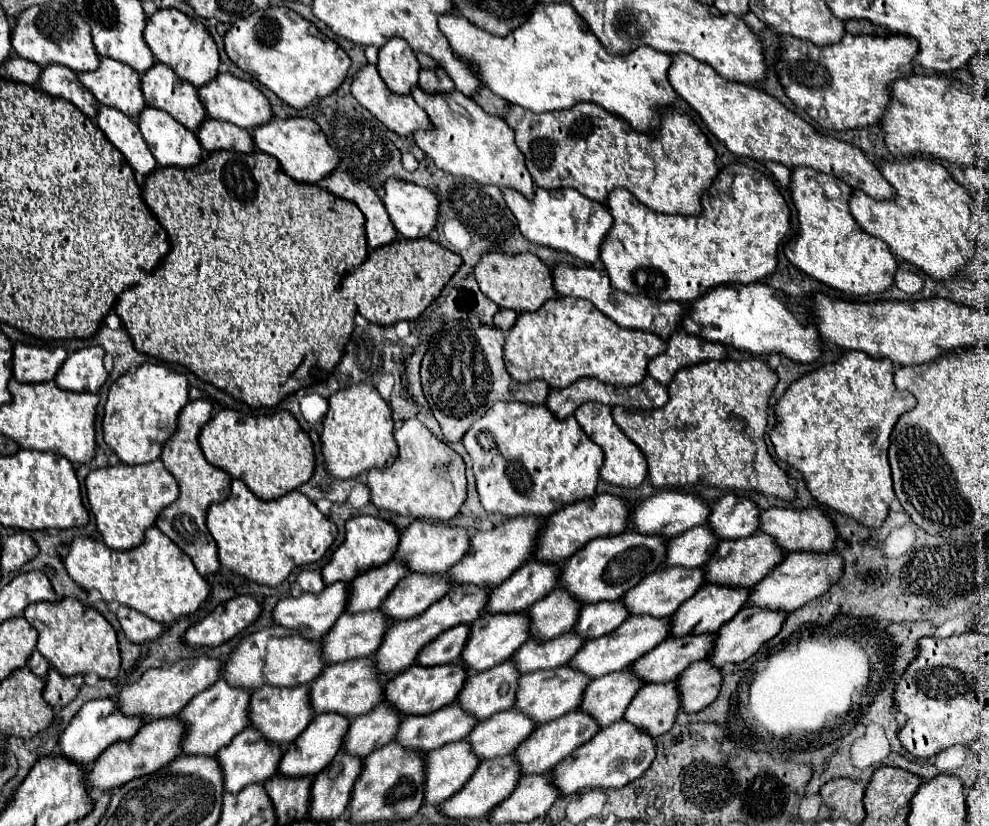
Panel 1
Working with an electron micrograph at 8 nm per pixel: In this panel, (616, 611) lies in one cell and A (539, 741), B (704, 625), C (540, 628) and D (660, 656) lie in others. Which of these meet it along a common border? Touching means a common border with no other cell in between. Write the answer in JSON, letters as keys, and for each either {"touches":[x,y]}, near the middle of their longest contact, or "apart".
{"A":"apart","B":"apart","C":{"touches":[578,617]},"D":"apart"}

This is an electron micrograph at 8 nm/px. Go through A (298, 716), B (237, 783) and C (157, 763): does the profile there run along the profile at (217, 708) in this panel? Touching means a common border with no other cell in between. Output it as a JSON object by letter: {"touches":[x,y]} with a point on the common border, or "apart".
{"A":{"touches":[248,709]},"B":{"touches":[231,740]},"C":{"touches":[184,732]}}

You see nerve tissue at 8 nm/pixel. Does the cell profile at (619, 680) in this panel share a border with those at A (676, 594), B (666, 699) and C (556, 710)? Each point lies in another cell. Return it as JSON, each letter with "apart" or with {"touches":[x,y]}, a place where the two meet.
{"A":"apart","B":{"touches":[631,701]},"C":{"touches":[583,693]}}

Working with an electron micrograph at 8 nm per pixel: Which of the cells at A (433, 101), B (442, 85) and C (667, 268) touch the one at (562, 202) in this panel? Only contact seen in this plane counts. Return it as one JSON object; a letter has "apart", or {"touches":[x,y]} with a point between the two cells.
{"A":{"touches":[520,192]},"B":"apart","C":{"touches":[606,232]}}

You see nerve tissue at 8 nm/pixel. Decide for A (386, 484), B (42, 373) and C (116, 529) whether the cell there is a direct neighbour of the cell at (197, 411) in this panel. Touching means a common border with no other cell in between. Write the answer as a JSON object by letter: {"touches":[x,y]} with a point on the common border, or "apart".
{"A":"apart","B":"apart","C":{"touches":[177,484]}}

